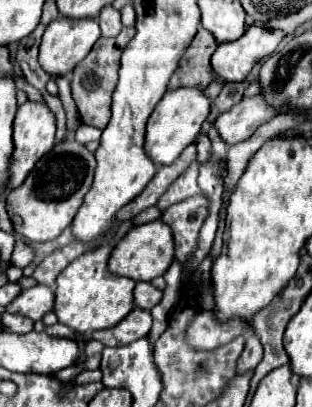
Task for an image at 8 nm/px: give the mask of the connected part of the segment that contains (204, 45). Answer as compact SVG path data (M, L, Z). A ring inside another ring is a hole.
M200 27L200 31L194 35L190 47L184 51L178 69L172 73L170 89L178 89L178 87L196 87L196 89L204 89L210 81L210 57L216 51L218 43L214 39L214 35L210 31L206 31L204 27Z

